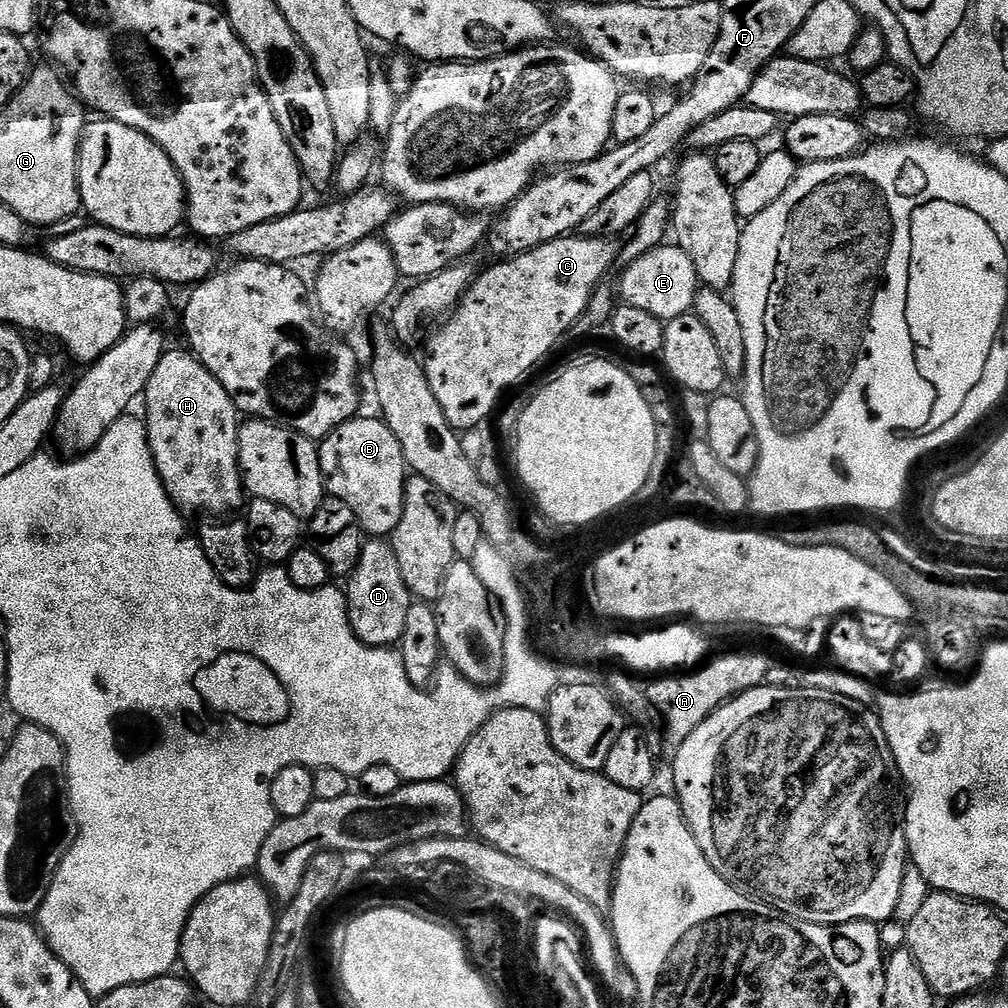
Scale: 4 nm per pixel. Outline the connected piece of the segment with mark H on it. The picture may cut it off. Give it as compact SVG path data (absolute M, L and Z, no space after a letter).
M165 351L158 366L154 366L154 374L150 374L150 382L146 382L144 387L142 405L144 404L143 415L148 426L148 445L160 481L177 509L185 513L232 514L235 513L232 511L240 503L241 507L246 500L244 478L240 474L238 458L238 438L242 420L236 411L236 404L230 398L230 394L226 394L222 382L218 382L218 378L214 378L214 374L210 374L210 370L206 370L206 366L202 366L202 362L196 359L191 351L183 351Z

